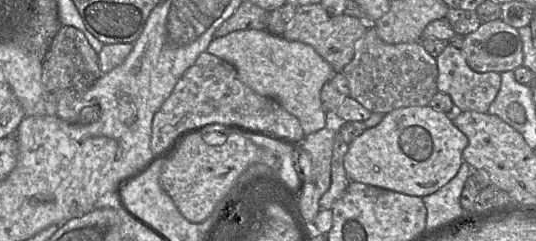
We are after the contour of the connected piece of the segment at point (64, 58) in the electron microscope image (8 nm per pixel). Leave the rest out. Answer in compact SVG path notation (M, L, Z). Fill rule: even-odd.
M61 26L53 38L42 62L42 84L45 89L46 115L77 124L83 108L97 105L97 99L85 100L86 93L103 74L99 69L98 54L78 29Z

